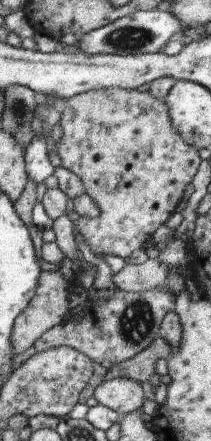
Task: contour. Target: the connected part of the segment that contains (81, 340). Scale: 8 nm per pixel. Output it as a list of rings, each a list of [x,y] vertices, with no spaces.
[[[149,289],[143,292],[126,292],[116,290],[109,299],[94,303],[95,313],[83,314],[79,321],[71,321],[69,318],[59,325],[51,326],[38,340],[33,348],[36,352],[59,346],[71,347],[79,353],[83,353],[93,363],[99,363],[101,367],[109,369],[115,363],[121,363],[125,359],[131,359],[139,351],[143,351],[151,345],[158,335],[162,319],[174,309],[175,296],[167,289]]]

